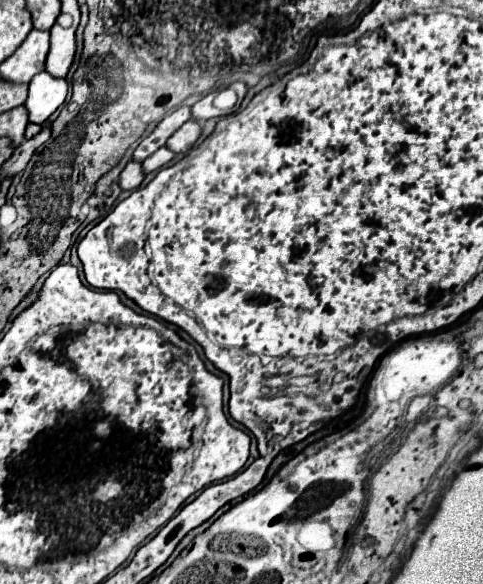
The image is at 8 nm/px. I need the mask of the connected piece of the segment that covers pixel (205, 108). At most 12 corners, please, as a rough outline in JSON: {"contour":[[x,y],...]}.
{"contour":[[209,92],[193,106],[193,118],[209,120],[227,116],[233,110],[213,106],[217,92]]}

